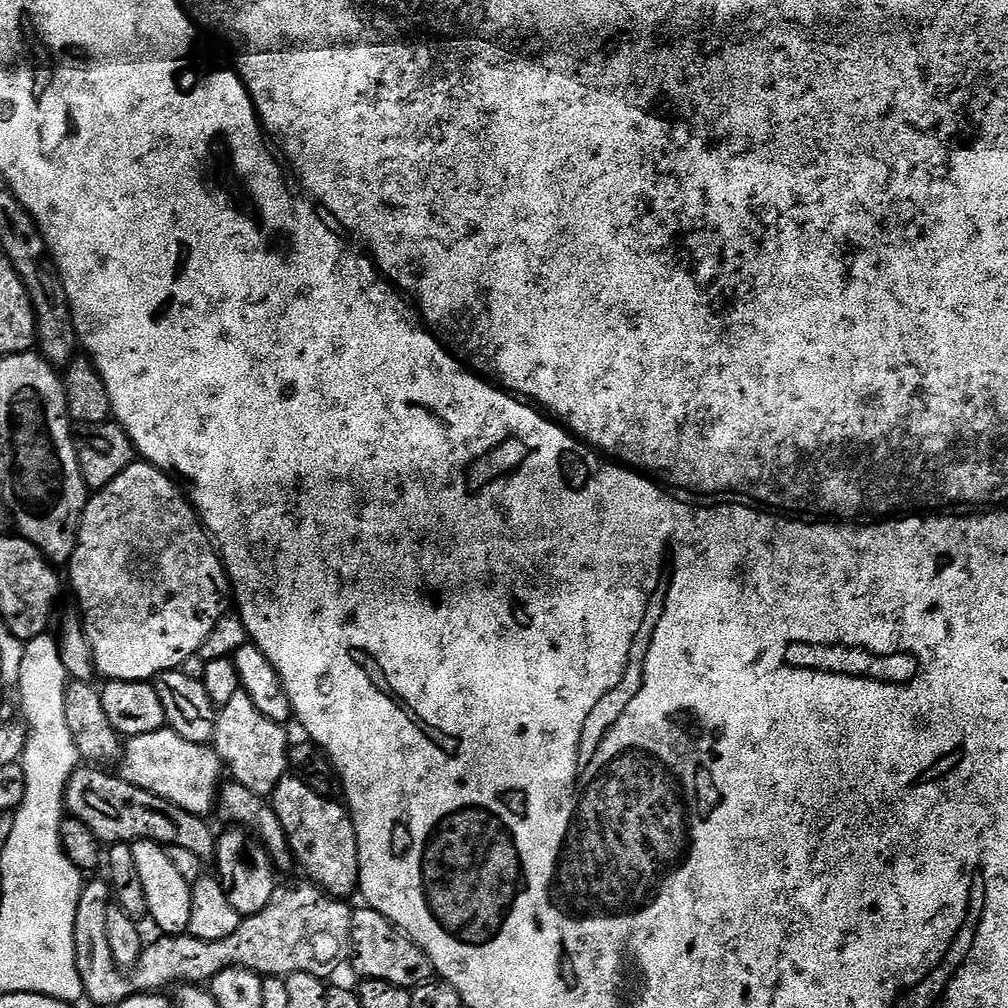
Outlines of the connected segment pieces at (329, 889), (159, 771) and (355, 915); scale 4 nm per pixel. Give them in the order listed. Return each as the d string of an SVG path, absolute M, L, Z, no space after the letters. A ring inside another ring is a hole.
M296 774L284 775L270 797L270 807L278 814L282 830L286 830L295 863L304 867L305 877L333 898L348 898L360 887L358 842L345 805L336 802L314 794L307 780Z
M167 726L159 728L154 734L138 734L137 736L127 737L126 743L122 748L122 755L119 757L118 775L121 780L130 782L182 810L186 810L194 816L207 817L208 811L213 811L214 805L218 800L218 793L222 787L220 772L222 776L222 765L220 756L216 753L215 748L194 742L186 742L175 732L173 728Z
M360 906L360 909L357 907L352 913L351 960L357 977L390 982L394 986L409 990L429 983L434 976L432 963L425 952L399 928L395 928L385 916L367 906Z

